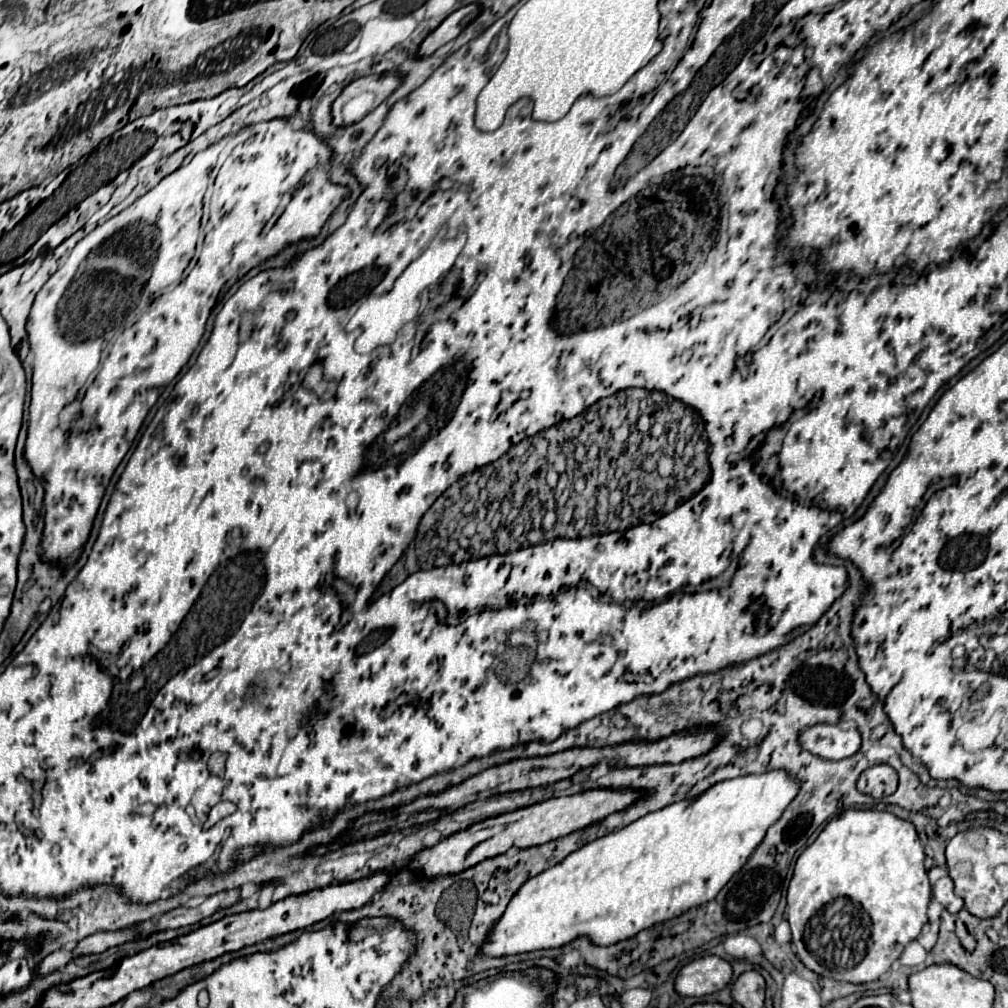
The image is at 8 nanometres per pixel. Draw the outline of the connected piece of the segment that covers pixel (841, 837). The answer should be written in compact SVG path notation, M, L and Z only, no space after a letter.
M850 809L834 817L798 857L786 897L786 921L792 927L796 955L808 969L836 981L870 983L880 979L902 949L920 935L928 921L928 901L930 881L914 825L888 811Z

